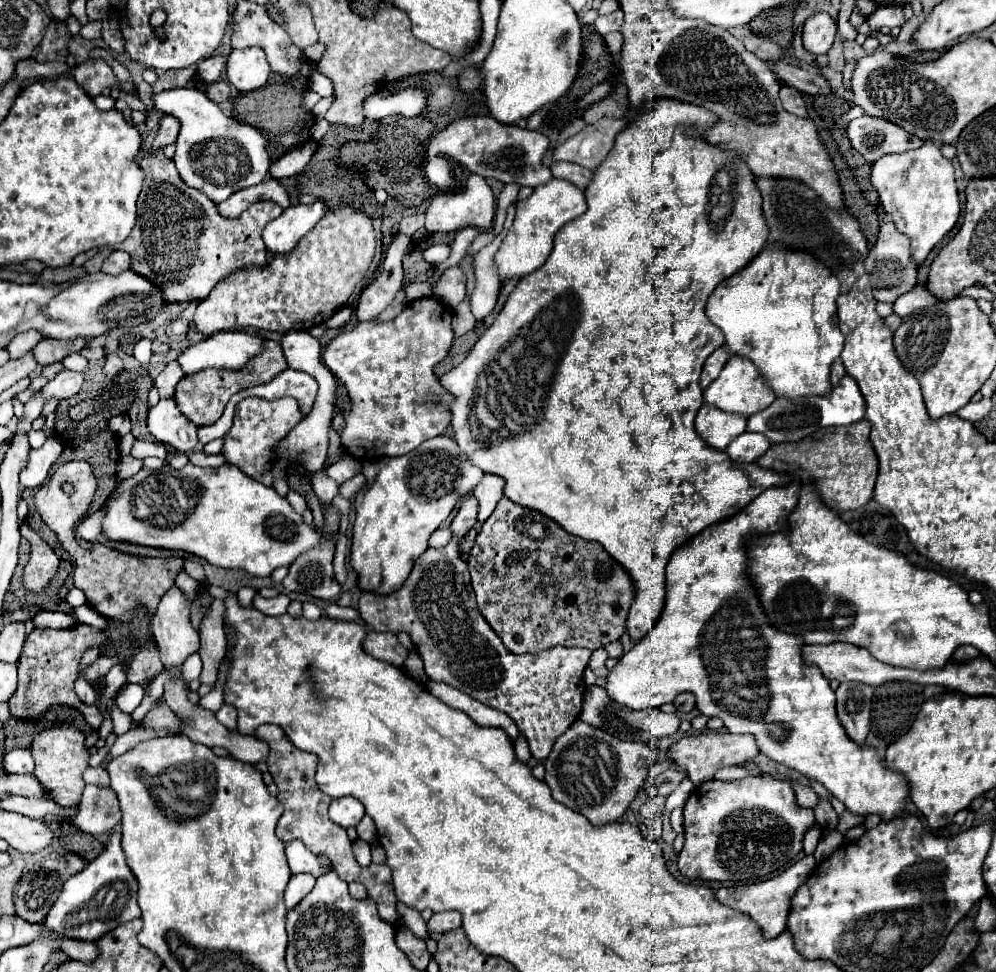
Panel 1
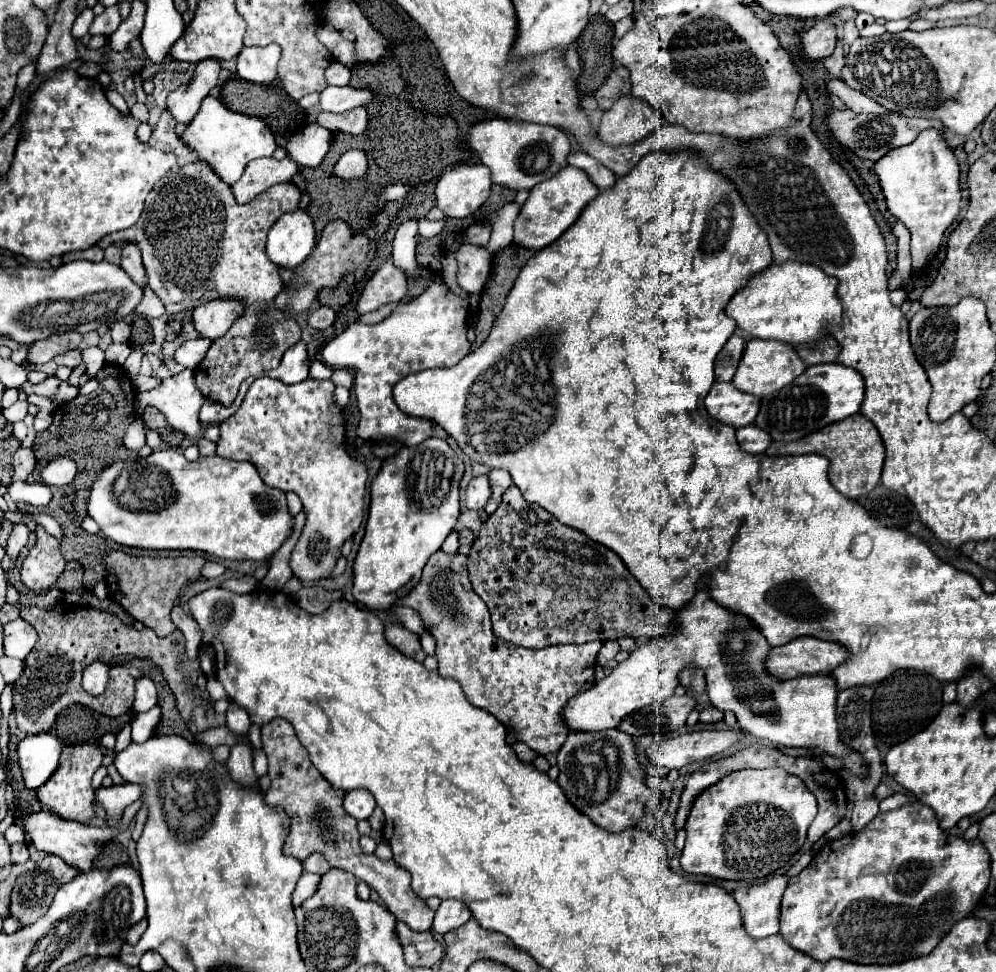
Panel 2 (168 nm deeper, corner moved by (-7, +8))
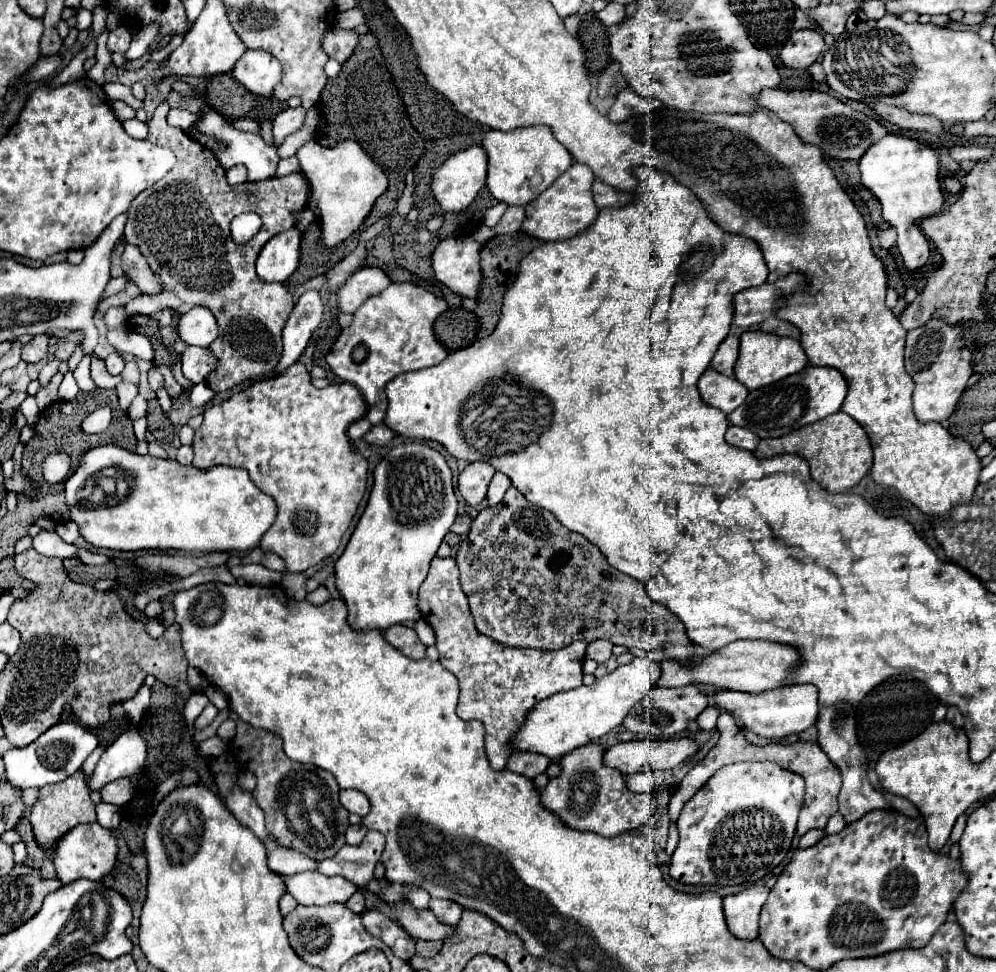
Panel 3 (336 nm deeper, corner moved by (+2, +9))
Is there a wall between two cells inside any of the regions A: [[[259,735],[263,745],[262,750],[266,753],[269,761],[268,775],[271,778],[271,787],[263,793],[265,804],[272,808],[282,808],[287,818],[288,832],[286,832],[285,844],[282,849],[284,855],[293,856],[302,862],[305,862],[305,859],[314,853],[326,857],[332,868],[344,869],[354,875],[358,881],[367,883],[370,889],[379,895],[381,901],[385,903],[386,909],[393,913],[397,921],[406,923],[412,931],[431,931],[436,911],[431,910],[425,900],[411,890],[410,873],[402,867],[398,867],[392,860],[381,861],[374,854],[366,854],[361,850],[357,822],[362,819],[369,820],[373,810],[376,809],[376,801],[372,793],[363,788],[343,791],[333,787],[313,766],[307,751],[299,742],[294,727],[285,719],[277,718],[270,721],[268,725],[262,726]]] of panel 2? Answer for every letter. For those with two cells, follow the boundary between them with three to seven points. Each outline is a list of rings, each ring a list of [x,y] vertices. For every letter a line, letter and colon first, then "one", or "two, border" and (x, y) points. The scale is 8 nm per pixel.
A: two, border (346, 791), (342, 806), (349, 814), (358, 819)

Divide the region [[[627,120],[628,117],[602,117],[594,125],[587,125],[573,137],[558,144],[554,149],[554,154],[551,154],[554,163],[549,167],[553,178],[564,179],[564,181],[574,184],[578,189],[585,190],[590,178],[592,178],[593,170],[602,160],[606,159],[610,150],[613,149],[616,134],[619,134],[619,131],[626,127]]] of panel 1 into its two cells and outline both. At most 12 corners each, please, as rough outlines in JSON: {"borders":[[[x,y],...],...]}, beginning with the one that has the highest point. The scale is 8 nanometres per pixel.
{"borders":[[[602,117],[557,145],[553,161],[594,170],[628,117]],[[567,161],[549,169],[553,178],[585,190],[593,170]]]}

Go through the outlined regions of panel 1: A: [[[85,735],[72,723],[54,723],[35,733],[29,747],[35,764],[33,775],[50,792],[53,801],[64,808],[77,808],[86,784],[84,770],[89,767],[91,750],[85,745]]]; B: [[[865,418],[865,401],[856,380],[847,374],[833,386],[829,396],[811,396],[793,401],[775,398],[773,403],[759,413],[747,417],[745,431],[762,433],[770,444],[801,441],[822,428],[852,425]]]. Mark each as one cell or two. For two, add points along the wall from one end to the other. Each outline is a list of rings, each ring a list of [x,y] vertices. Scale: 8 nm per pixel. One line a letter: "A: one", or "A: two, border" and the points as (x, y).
A: one
B: one

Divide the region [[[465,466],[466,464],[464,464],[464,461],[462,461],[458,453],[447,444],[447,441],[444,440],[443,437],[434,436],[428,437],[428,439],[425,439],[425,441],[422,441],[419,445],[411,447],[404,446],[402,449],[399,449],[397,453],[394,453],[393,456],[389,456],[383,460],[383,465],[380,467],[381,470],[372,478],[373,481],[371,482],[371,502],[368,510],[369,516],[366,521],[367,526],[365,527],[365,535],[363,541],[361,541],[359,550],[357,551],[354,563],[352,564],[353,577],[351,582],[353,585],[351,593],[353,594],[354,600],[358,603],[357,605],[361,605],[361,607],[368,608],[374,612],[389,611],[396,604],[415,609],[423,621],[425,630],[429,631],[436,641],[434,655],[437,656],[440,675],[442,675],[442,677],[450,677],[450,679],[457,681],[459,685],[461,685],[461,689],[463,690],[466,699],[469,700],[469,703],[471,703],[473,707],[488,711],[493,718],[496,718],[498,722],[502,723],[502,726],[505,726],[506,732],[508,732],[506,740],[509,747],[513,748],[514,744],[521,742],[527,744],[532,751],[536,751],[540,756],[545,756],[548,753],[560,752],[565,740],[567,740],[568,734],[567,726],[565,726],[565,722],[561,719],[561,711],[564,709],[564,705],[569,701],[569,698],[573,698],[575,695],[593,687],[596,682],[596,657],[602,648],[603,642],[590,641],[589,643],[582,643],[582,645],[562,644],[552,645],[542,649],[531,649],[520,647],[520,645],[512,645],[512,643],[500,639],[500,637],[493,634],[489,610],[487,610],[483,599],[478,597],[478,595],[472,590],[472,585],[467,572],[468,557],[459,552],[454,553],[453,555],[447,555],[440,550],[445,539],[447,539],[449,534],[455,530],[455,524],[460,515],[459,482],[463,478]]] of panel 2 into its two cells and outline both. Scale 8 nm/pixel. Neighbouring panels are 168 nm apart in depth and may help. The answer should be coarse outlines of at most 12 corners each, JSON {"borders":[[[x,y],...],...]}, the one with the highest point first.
{"borders":[[[443,437],[371,482],[354,600],[389,611],[460,515],[464,461]],[[436,551],[398,605],[419,613],[442,677],[560,752],[561,711],[593,687],[603,642],[531,649],[493,634],[468,557]]]}

